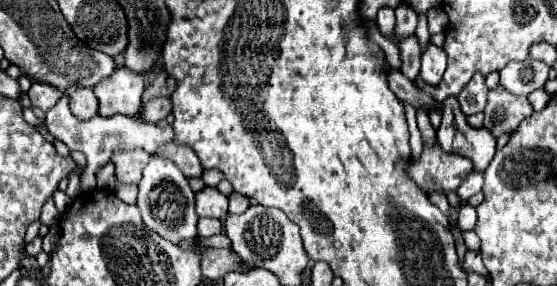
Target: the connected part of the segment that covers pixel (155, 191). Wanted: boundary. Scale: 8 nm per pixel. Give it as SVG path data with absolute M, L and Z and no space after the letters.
M151 155L149 165L143 171L143 179L139 181L139 197L137 207L145 225L161 233L161 237L179 243L181 239L191 239L197 235L197 213L195 213L195 197L187 183L187 177L173 165L171 159Z

